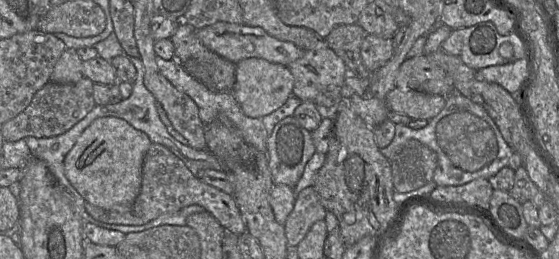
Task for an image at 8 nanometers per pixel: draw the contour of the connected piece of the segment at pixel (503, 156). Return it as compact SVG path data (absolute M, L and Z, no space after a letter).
M452 92L446 97L443 110L436 117L429 120L426 127L415 130L406 125L395 125L394 138L387 147L381 149L382 154L391 161L409 140L420 141L437 154L438 163L433 175L433 181L437 186L460 186L478 178L489 179L503 167L508 166L509 159L514 153L514 150L505 141L498 126L485 108L459 92Z

